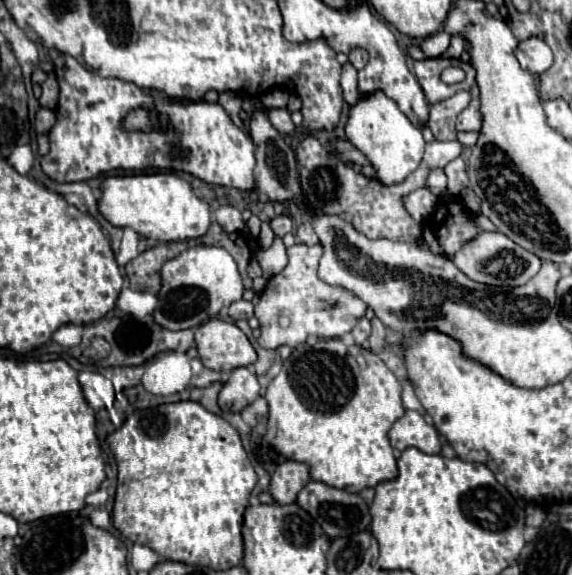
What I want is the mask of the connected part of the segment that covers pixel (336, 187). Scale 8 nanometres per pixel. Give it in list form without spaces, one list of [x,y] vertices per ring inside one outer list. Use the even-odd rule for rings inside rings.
[[[304,139],[298,149],[298,167],[300,167],[300,185],[302,185],[302,205],[310,217],[316,215],[338,215],[350,223],[358,233],[364,233],[368,239],[394,239],[394,241],[416,241],[422,235],[420,223],[416,223],[406,211],[402,199],[426,187],[428,173],[422,173],[422,165],[400,185],[384,185],[376,179],[368,179],[362,173],[356,173],[344,165],[338,157],[332,157],[318,139]]]

